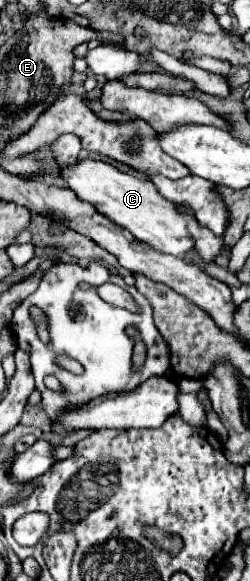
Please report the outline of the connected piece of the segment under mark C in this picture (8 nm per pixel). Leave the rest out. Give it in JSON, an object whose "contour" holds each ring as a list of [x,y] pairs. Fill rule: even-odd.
{"contour":[[[91,158],[57,166],[57,176],[77,194],[79,200],[89,202],[91,206],[95,206],[95,210],[99,210],[99,214],[103,214],[117,226],[123,226],[137,240],[149,244],[157,252],[183,256],[187,250],[197,250],[203,256],[203,262],[213,262],[215,256],[225,248],[221,236],[209,234],[207,228],[201,228],[195,216],[179,214],[175,210],[175,204],[161,198],[147,178],[129,176],[109,162]]]}

